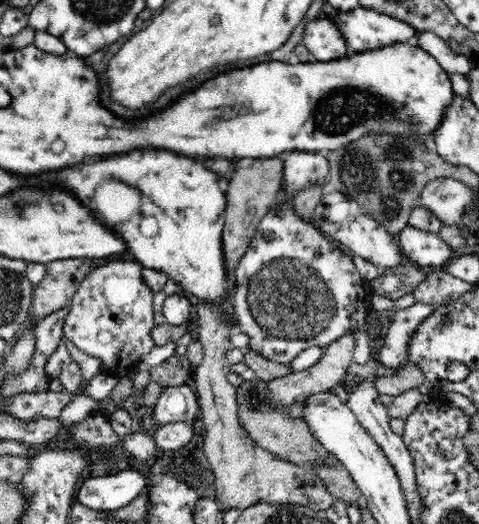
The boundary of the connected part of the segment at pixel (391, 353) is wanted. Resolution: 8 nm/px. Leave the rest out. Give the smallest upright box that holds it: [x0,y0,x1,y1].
[379,302,434,370]

